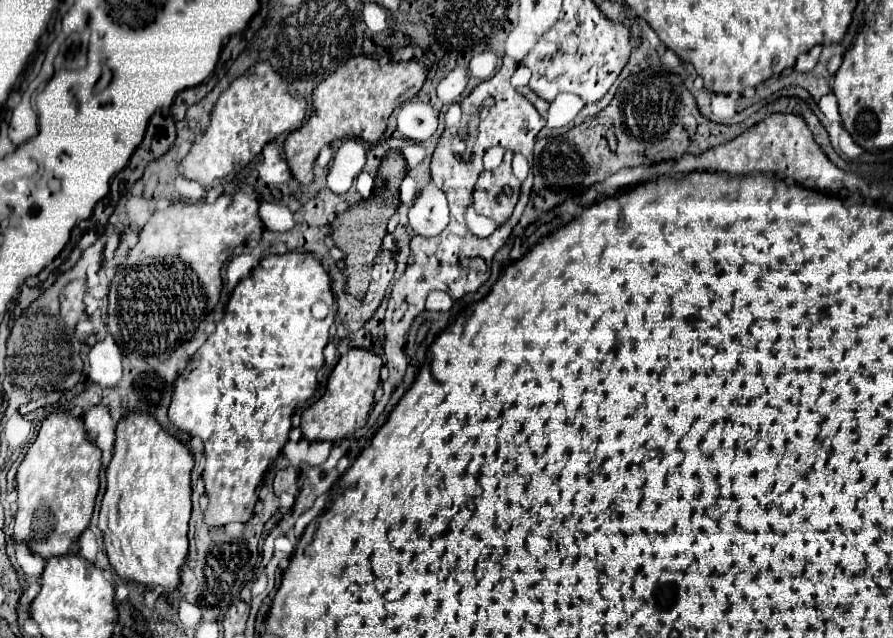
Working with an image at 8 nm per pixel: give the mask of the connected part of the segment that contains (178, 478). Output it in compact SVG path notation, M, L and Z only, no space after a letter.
M131 414L127 418L119 420L119 424L117 424L117 438L115 438L115 450L113 450L113 460L107 466L107 472L105 472L107 490L105 490L105 496L101 500L99 530L103 532L103 542L105 542L105 552L107 552L109 564L113 566L113 570L123 580L127 580L127 582L139 582L147 590L161 588L163 594L171 594L173 590L177 590L181 586L181 568L187 562L187 548L189 548L189 542L187 542L187 522L189 522L189 514L191 514L191 468L193 468L193 456L191 456L191 452L177 438L169 436L167 432L163 432L161 426L153 418L147 418L147 414Z

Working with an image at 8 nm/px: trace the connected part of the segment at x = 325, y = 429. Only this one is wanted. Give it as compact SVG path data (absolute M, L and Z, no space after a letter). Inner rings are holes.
M349 348L349 352L343 354L339 358L339 364L333 368L325 394L301 414L303 436L309 442L315 442L315 440L337 442L353 434L357 428L365 426L369 408L373 404L375 388L379 386L381 366L383 366L383 360L379 354L365 348Z

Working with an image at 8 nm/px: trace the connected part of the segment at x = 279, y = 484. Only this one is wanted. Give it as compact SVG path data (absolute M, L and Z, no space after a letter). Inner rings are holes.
M287 466L287 468L279 470L279 472L275 474L275 494L277 494L277 496L279 496L281 492L297 494L297 492L299 492L297 480L299 480L299 470L297 470L295 466Z

